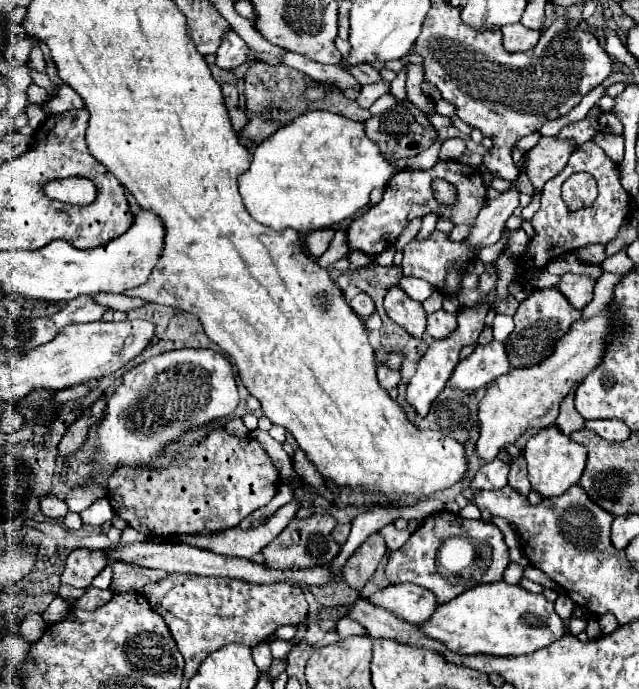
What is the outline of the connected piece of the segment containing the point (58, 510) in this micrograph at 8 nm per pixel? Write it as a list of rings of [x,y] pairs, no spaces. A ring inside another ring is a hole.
[[[44,494],[44,498],[40,498],[40,508],[42,508],[42,512],[44,512],[46,516],[50,516],[50,518],[64,518],[66,512],[68,512],[66,502],[58,500],[58,498],[52,496],[52,494]]]

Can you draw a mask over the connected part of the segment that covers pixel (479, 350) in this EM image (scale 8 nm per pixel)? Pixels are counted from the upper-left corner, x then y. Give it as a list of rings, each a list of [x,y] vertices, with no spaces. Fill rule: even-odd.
[[[492,340],[486,346],[476,344],[472,356],[458,362],[448,384],[460,390],[478,390],[484,388],[488,382],[496,380],[498,376],[508,374],[510,368],[512,366],[508,362],[504,342]]]

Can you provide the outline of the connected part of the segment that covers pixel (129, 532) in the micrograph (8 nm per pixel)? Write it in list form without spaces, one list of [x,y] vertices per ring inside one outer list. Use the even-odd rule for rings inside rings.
[[[126,526],[124,530],[122,530],[122,544],[132,544],[132,542],[142,542],[142,540],[148,540],[148,536],[144,536],[144,534],[140,534],[140,532],[136,532],[134,528],[130,528],[130,526]]]

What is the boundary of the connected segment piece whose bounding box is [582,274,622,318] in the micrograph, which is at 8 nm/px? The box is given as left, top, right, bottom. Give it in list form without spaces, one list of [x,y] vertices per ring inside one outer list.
[[[602,274],[600,280],[596,282],[594,288],[594,298],[592,302],[582,310],[582,318],[592,318],[592,314],[600,312],[602,306],[612,298],[612,286],[616,286],[616,282],[620,282],[620,274]]]

